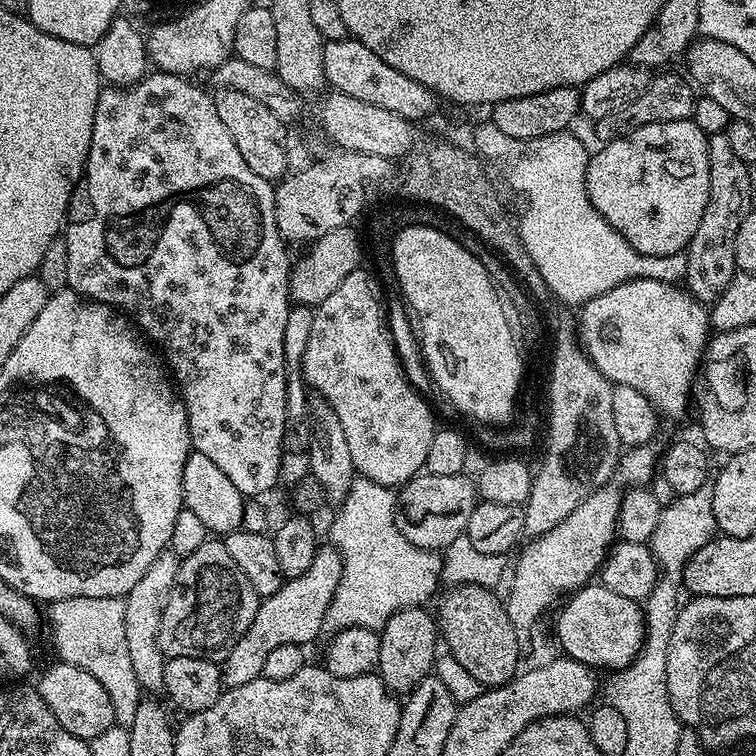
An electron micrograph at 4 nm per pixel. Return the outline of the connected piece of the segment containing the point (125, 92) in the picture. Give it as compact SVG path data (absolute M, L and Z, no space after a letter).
M152 70L136 84L108 86L101 91L94 110L94 130L90 138L88 161L84 164L84 175L80 177L80 183L72 191L72 201L68 203L67 228L62 236L66 242L66 278L72 291L90 300L99 300L101 304L111 304L131 317L135 327L158 349L178 389L183 415L184 412L188 415L191 447L213 460L246 498L260 498L256 496L281 483L280 459L286 451L284 424L289 423L286 390L288 370L284 367L282 338L286 334L286 318L290 307L288 275L292 272L292 264L288 260L289 249L278 234L274 218L276 193L273 185L258 178L258 174L246 166L246 158L238 154L234 138L230 138L222 118L218 118L215 99L190 81L188 76Z

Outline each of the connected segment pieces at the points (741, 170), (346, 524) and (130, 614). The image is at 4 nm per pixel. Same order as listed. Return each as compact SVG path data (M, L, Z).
M724 131L708 137L708 161L710 162L710 194L706 198L706 210L702 210L702 222L694 230L687 246L686 274L683 283L694 299L710 306L730 286L737 274L734 258L734 238L742 226L742 218L753 211L751 204L751 171L742 158L734 155Z
M358 476L346 498L335 509L329 543L342 558L342 578L324 615L324 628L335 634L344 628L379 631L398 610L423 607L438 588L442 560L431 549L414 546L398 530L397 493Z
M171 550L160 552L158 558L154 558L154 562L150 562L146 574L142 574L142 578L138 578L134 590L130 590L128 595L124 597L126 647L132 665L130 676L131 679L136 679L135 683L148 694L164 692L164 662L166 657L158 646L158 630L162 626L162 610L166 610L166 602L170 602L170 590L174 590L180 561L181 557Z

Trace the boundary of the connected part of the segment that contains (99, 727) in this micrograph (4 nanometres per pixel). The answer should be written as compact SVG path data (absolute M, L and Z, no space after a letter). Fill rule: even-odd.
M55 663L40 676L38 691L42 702L50 706L50 714L54 714L70 734L91 742L102 734L102 730L110 730L116 724L112 692L100 681L103 679L97 673L87 672L73 664Z

